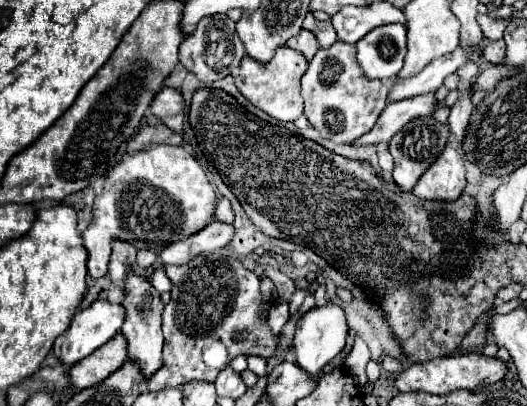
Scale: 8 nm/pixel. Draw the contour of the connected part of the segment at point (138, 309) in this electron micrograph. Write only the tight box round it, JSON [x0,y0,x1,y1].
[122,270,164,378]

